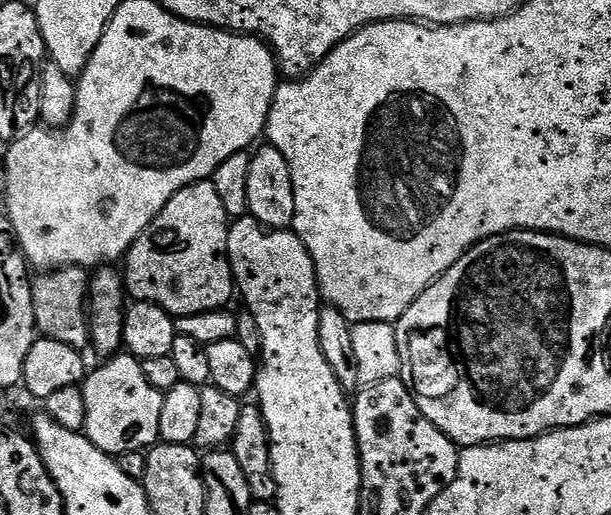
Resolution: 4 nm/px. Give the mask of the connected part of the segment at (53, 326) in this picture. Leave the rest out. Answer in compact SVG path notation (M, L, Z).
M58 268L46 271L32 281L37 331L44 339L63 342L78 350L91 344L91 316L87 311L91 276L84 268Z

